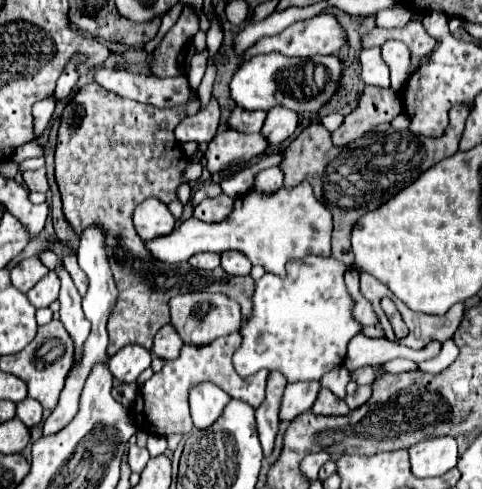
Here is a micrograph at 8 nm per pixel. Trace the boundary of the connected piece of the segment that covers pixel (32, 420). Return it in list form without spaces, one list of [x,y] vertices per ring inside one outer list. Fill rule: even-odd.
[[[25,398],[17,404],[17,418],[25,424],[25,426],[35,426],[41,422],[41,404],[33,398]]]

